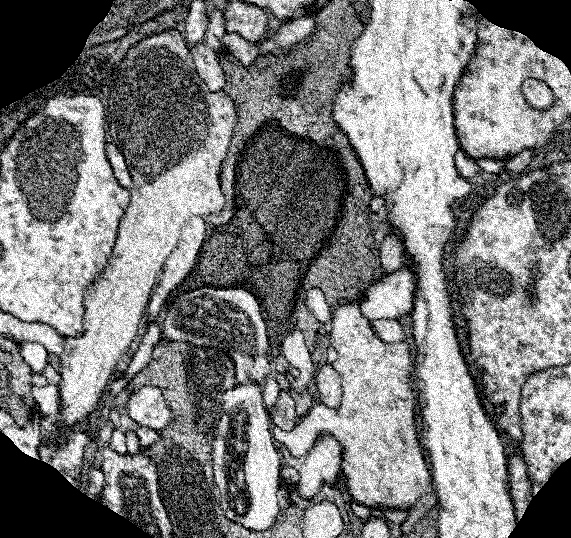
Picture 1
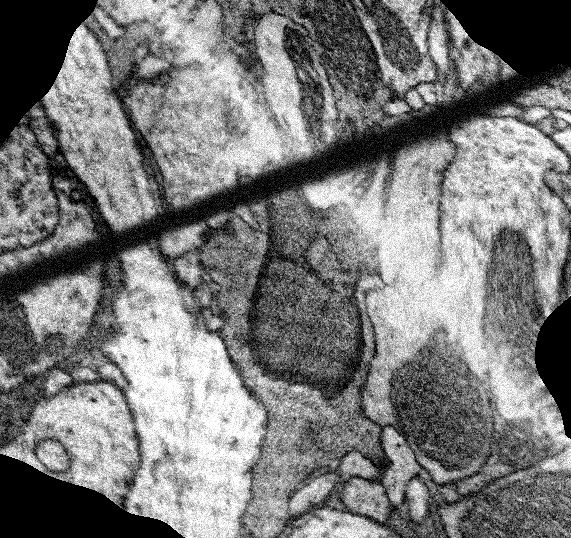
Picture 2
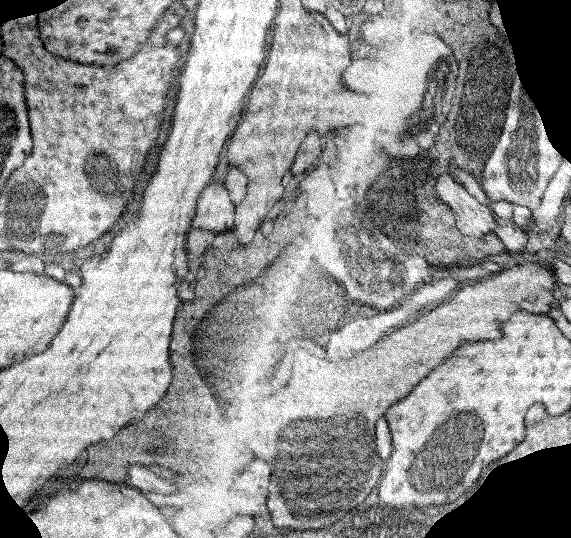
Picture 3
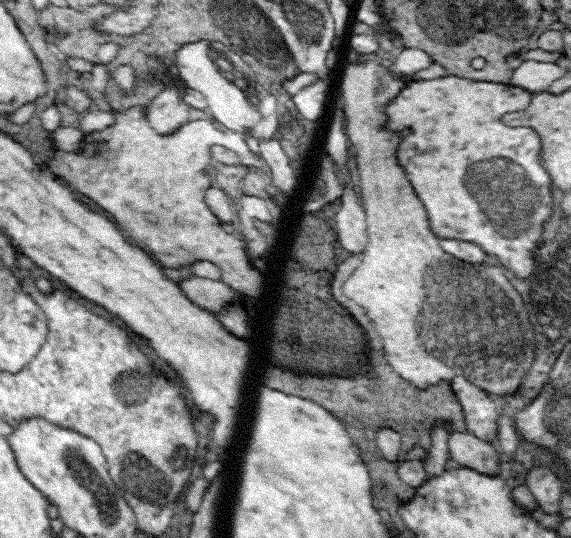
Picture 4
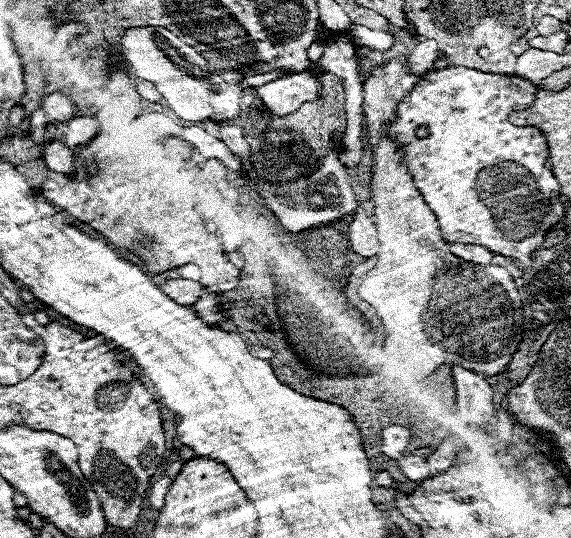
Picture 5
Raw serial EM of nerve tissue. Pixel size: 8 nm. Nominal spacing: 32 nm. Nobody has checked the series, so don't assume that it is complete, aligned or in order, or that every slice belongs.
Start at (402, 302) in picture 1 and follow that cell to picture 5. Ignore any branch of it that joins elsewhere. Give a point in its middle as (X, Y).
(187, 293)

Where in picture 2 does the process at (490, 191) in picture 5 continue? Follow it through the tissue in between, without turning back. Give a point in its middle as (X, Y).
(501, 265)

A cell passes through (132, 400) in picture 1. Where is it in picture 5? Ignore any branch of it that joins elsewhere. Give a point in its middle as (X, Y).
(284, 96)

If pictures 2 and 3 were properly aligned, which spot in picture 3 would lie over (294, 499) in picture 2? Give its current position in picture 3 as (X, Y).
(136, 471)

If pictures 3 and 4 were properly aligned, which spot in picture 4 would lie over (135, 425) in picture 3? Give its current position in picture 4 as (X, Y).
(361, 454)

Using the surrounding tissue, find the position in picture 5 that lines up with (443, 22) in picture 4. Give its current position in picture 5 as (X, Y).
(451, 10)

